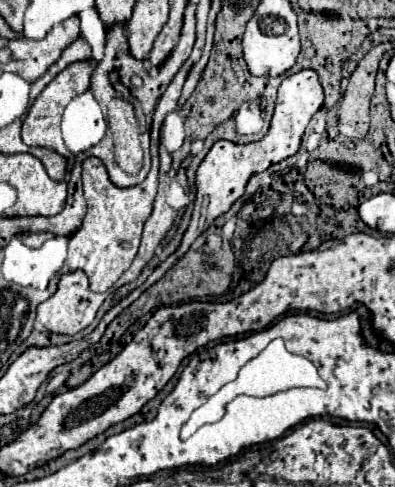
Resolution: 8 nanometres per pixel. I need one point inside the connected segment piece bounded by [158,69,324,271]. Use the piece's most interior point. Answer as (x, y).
(221, 178)

